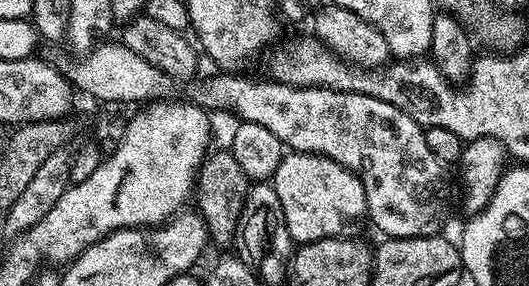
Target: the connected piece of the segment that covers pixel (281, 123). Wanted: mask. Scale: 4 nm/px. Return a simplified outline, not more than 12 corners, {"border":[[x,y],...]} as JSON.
{"border":[[213,73],[188,84],[293,153],[359,177],[390,239],[438,234],[425,128],[354,91]]}

